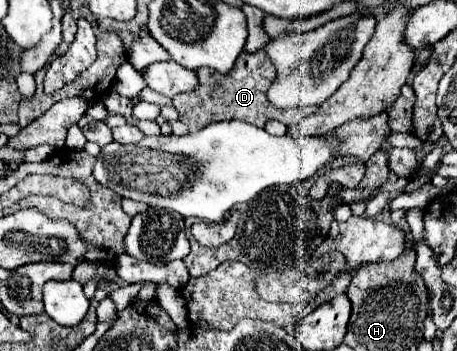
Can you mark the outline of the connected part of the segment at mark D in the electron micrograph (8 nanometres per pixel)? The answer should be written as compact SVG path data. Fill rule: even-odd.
M259 49L255 53L243 51L227 75L221 75L209 67L201 67L201 69L197 69L197 77L201 83L197 91L173 97L173 105L179 111L179 121L183 121L189 127L189 133L197 133L213 121L227 121L227 119L237 119L243 123L251 123L255 127L265 127L265 123L269 119L279 119L285 125L293 125L297 121L301 121L303 117L319 111L319 105L297 107L297 109L271 107L271 103L267 99L267 91L277 77L277 69L263 49Z

